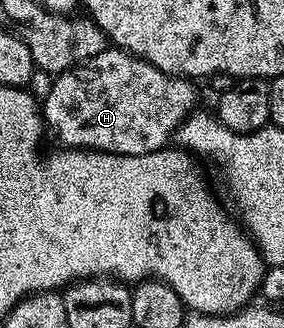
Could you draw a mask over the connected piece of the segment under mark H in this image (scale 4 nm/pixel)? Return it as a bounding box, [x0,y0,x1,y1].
[40,46,195,156]

